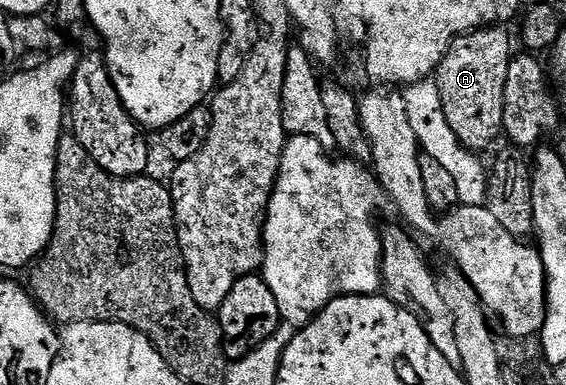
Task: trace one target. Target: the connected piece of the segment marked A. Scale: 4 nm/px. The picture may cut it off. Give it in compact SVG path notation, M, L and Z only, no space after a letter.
M482 27L454 37L435 74L441 106L451 131L455 131L457 138L474 151L487 148L503 133L507 71L515 53L509 46L509 33L505 29L508 28Z

